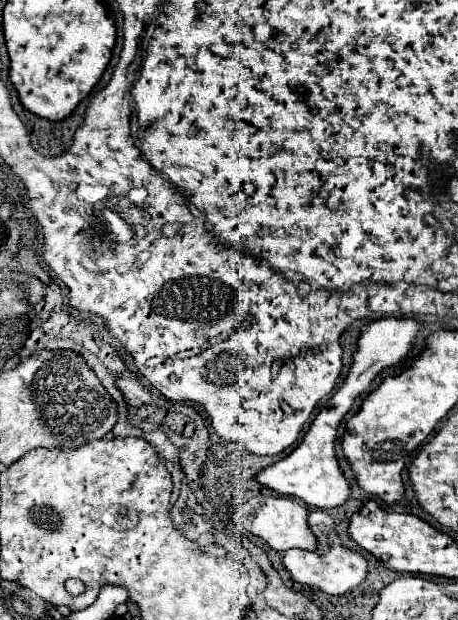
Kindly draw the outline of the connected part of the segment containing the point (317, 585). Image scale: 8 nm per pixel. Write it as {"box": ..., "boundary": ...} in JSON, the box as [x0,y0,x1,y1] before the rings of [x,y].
{"box":[282,511,368,595],"boundary":[[[312,511],[308,515],[308,521],[310,527],[314,529],[314,535],[318,537],[318,549],[316,551],[290,549],[284,553],[282,561],[292,579],[330,595],[344,595],[354,587],[362,585],[368,577],[368,559],[362,553],[344,547],[342,539],[336,535],[336,521],[332,519],[332,515],[328,515],[326,511]]]}

